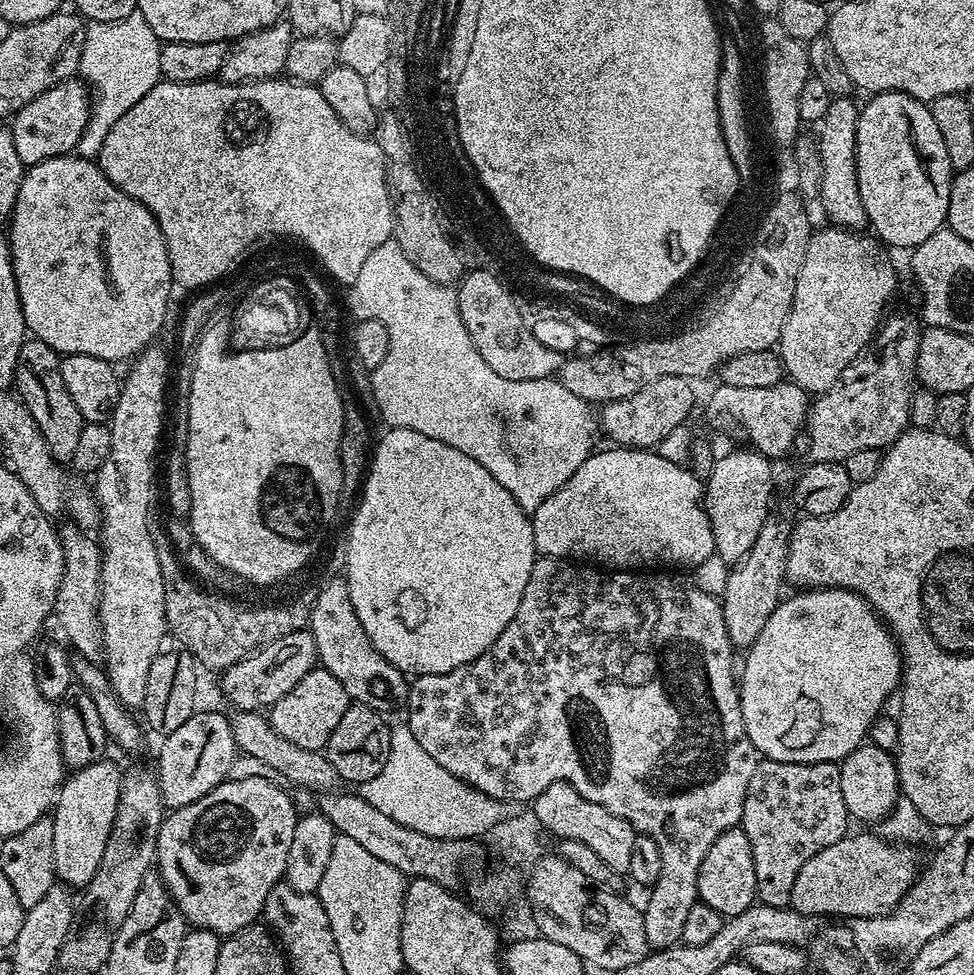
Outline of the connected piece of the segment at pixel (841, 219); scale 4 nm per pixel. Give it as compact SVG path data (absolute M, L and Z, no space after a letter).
M837 96L830 102L830 110L818 121L820 133L814 136L816 148L820 151L820 186L818 197L824 212L833 225L849 230L860 230L868 224L868 215L862 206L862 194L858 194L858 174L856 173L856 135L858 134L858 118L861 105L855 104L852 96Z

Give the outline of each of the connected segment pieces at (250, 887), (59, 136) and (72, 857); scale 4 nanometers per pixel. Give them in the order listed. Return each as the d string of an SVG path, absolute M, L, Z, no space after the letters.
M244 776L241 780L229 778L210 790L210 794L198 798L198 802L171 809L165 815L158 830L154 864L160 881L192 928L204 928L227 938L243 928L252 927L261 919L266 894L284 880L286 854L290 854L298 811L291 798L279 788L281 785L264 776Z
M76 78L63 80L50 90L38 94L34 102L22 106L22 110L10 120L18 158L22 158L25 166L31 166L46 158L69 155L75 149L78 138L82 138L82 130L86 128L89 111L89 89Z
M105 758L85 768L75 769L61 783L50 812L54 826L56 878L61 885L72 890L87 888L94 878L106 850L106 838L110 838L110 826L114 826L122 768L111 764L110 760Z

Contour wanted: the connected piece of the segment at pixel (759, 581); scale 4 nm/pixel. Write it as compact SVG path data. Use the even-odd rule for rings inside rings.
M769 518L762 526L751 550L729 571L726 590L720 601L728 640L735 649L746 650L752 646L766 626L770 614L779 604L782 596L780 588L784 586L789 535L787 523L784 525L780 520Z

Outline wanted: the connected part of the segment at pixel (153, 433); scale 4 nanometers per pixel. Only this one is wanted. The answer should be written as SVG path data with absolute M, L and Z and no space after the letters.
M149 346L131 361L132 369L128 372L128 377L123 377L120 386L120 397L116 403L116 409L112 411L110 427L112 430L112 441L110 442L110 455L106 462L94 474L94 495L96 504L100 508L100 527L98 529L98 540L102 545L102 555L100 558L100 629L104 635L104 654L103 663L110 680L110 686L114 688L114 694L127 708L136 710L143 705L146 698L146 678L150 678L150 666L154 658L159 656L162 651L164 636L166 640L166 625L164 623L164 591L162 590L162 569L158 567L158 553L154 551L154 541L150 539L150 517L148 517L148 507L152 504L152 483L156 480L156 451L160 448L160 435L164 432L164 379L168 376L168 356L157 346Z

